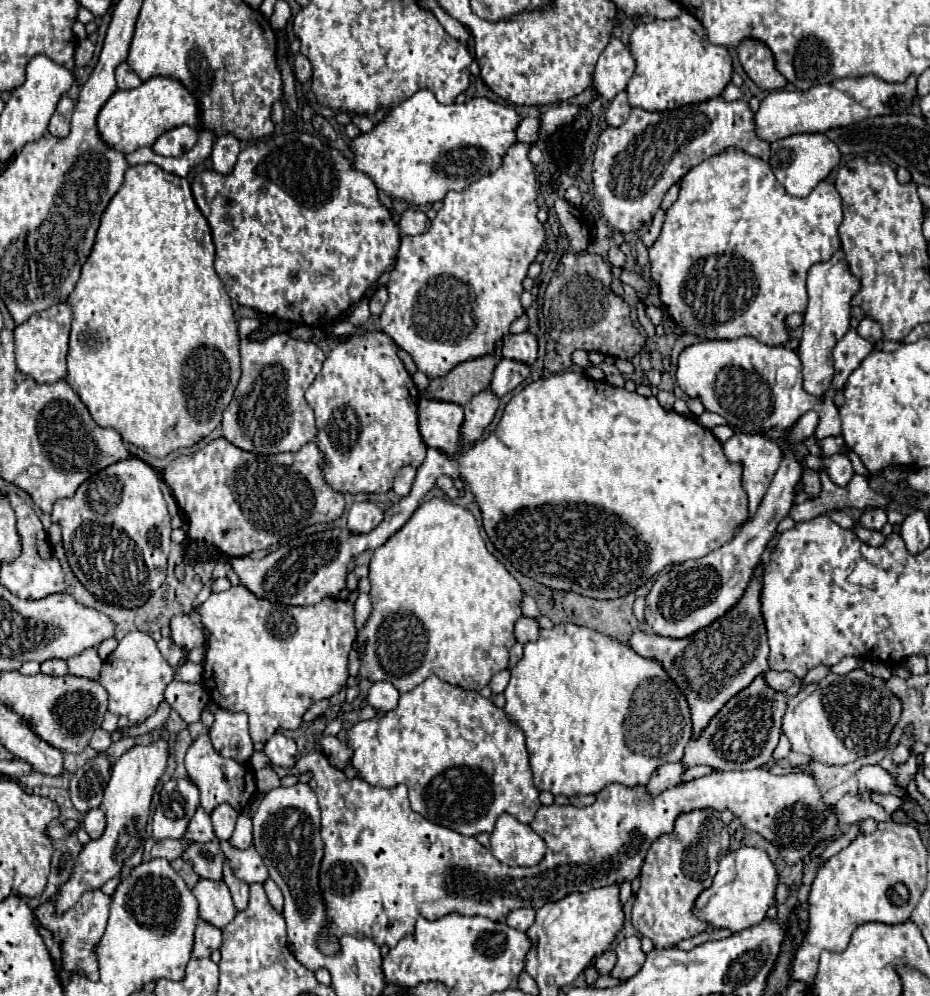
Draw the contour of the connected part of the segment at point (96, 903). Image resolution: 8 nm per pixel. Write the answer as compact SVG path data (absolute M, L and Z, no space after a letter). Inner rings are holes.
M93 890L93 892L85 892L85 896L65 914L55 916L53 914L53 900L41 904L35 910L35 916L39 918L39 922L53 934L53 938L61 944L63 950L63 968L73 974L73 972L81 972L91 980L97 980L99 972L97 972L97 958L95 958L95 946L103 936L105 924L107 924L107 916L109 916L109 904L111 904L111 896L103 894L101 890Z

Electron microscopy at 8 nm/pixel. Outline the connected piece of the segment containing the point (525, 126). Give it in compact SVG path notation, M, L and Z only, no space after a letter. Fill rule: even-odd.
M523 118L523 122L517 128L519 142L535 144L539 140L539 128L541 128L541 120L539 118Z

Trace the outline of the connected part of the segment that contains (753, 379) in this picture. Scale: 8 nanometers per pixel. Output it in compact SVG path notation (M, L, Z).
M849 330L833 350L837 362L833 388L829 388L821 398L815 398L803 390L801 360L791 348L773 348L753 336L741 336L735 340L707 340L685 348L679 354L677 384L689 398L699 398L707 412L723 416L729 424L737 426L739 432L747 434L785 430L805 412L817 410L819 424L815 437L821 440L841 434L839 410L833 404L835 392L843 390L849 374L873 348L875 346L869 340L857 336L855 330Z

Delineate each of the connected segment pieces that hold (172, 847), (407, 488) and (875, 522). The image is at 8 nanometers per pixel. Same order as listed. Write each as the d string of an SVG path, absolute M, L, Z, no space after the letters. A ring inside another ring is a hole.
M165 838L165 840L157 840L157 844L151 848L149 856L151 858L165 858L165 860L175 860L181 856L181 852L185 850L185 844L189 844L187 840L171 840L171 838Z
M405 466L405 468L399 470L399 474L395 478L395 486L393 486L393 492L397 496L403 498L403 496L407 496L411 492L411 486L413 486L413 480L415 480L415 472L417 472L417 468L413 468L413 466Z
M867 508L859 522L869 530L881 530L887 524L887 514L883 508Z

